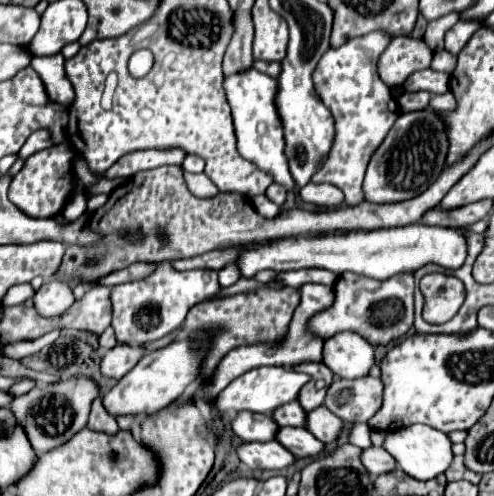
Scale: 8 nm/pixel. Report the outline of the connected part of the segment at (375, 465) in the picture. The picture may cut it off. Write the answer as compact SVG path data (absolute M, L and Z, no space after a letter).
M370 446L362 452L362 464L370 472L370 476L380 476L396 468L394 456L390 456L384 448L376 448L376 446Z

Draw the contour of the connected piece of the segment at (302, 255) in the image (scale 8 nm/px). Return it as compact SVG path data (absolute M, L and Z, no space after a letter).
M408 224L398 228L382 228L382 230L362 230L352 234L338 236L290 236L274 240L274 244L258 246L254 250L242 252L238 258L238 266L244 278L254 278L260 270L300 270L300 268L326 268L334 274L354 272L362 276L370 276L376 280L388 280L390 276L402 272L416 272L426 264L436 264L448 270L456 270L466 260L466 228L442 228L442 226L426 226L426 224Z

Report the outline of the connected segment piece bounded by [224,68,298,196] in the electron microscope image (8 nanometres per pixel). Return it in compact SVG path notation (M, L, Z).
M254 68L226 76L224 80L226 96L232 108L232 118L234 118L234 130L236 130L236 140L238 140L238 152L242 158L250 160L256 164L262 172L270 174L276 184L284 186L288 192L298 196L298 188L290 176L288 164L286 164L286 154L284 154L284 136L282 136L282 120L278 116L278 110L274 108L274 94L278 92L278 82Z

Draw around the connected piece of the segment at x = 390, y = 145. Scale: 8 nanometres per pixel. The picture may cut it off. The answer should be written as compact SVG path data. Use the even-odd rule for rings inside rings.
M432 108L402 114L386 136L384 144L376 150L368 164L364 178L364 194L368 202L402 202L420 196L444 170L448 138L444 124Z

